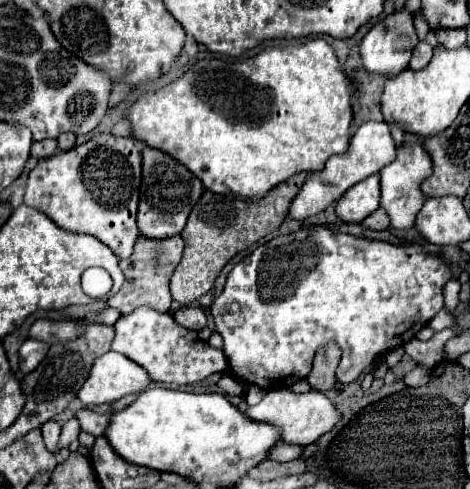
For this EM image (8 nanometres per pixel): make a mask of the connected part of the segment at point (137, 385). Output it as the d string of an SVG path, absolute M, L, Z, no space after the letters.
M108 351L96 359L90 377L78 393L78 399L84 405L114 403L124 395L140 393L150 385L152 379L140 365L116 351Z

